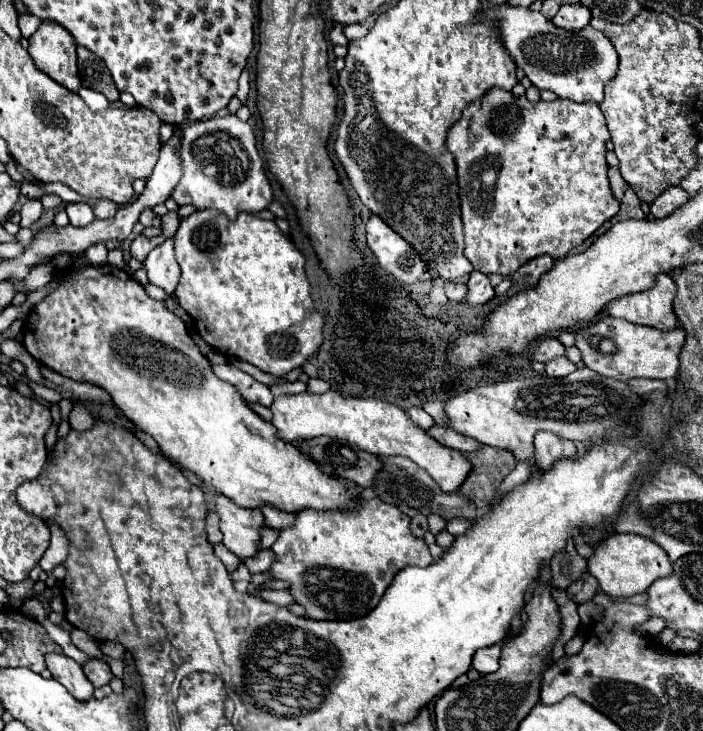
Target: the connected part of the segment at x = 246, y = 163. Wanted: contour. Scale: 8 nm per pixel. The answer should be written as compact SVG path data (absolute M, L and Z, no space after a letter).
M216 115L184 127L182 161L184 175L172 193L172 199L180 207L194 205L198 211L218 209L228 219L234 219L242 211L258 213L268 209L268 205L274 201L274 189L256 149L254 131L236 115Z

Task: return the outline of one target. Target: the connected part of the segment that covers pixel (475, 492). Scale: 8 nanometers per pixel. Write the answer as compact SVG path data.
M480 445L478 451L466 453L466 457L472 463L472 471L462 483L460 493L480 509L488 507L496 497L496 489L518 461L508 449L488 445Z

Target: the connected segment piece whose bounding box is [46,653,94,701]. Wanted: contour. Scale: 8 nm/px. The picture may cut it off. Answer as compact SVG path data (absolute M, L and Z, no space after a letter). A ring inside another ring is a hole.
M48 653L46 667L52 673L52 679L62 683L78 701L86 701L92 697L92 691L94 691L92 683L82 673L82 667L68 655Z

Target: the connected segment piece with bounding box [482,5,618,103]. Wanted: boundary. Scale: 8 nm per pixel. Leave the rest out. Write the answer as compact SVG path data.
M500 5L482 15L496 17L500 21L504 47L538 89L554 91L558 97L572 99L576 103L600 103L604 99L604 89L608 81L616 77L618 69L618 53L604 33L592 29L590 25L580 31L564 31L540 11L532 11L528 7Z

